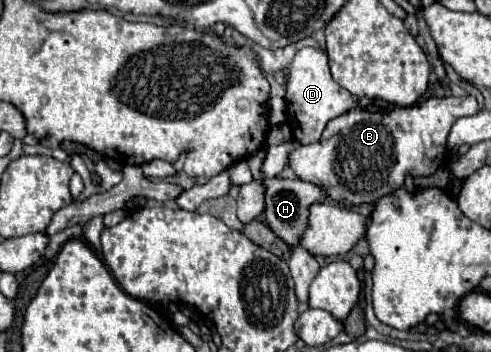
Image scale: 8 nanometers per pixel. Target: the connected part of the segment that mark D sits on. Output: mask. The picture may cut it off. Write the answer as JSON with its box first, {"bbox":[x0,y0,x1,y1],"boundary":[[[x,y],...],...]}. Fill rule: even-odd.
{"bbox":[285,47,353,143],"boundary":[[[303,47],[295,55],[289,71],[285,101],[287,101],[287,123],[293,125],[291,131],[299,143],[319,141],[327,121],[343,115],[353,107],[351,93],[341,85],[337,85],[329,73],[327,53],[323,49],[313,49],[313,47]]]}

